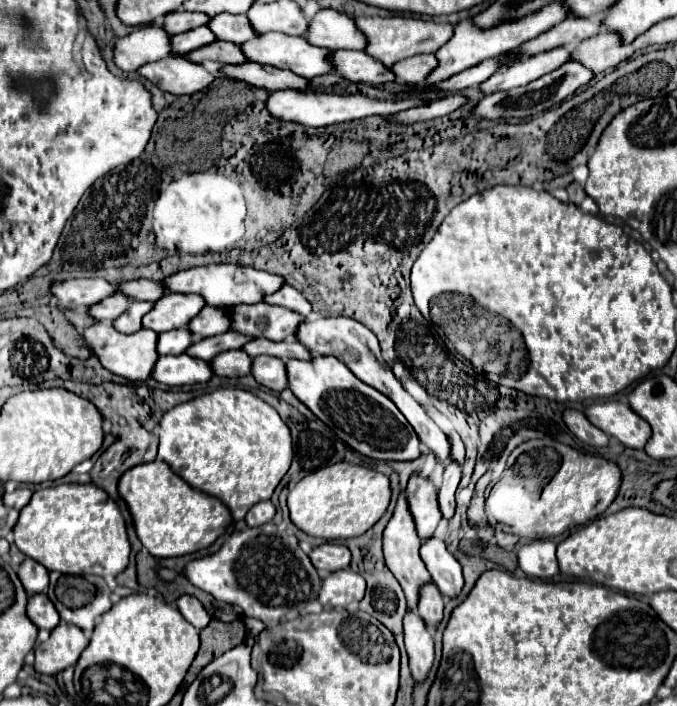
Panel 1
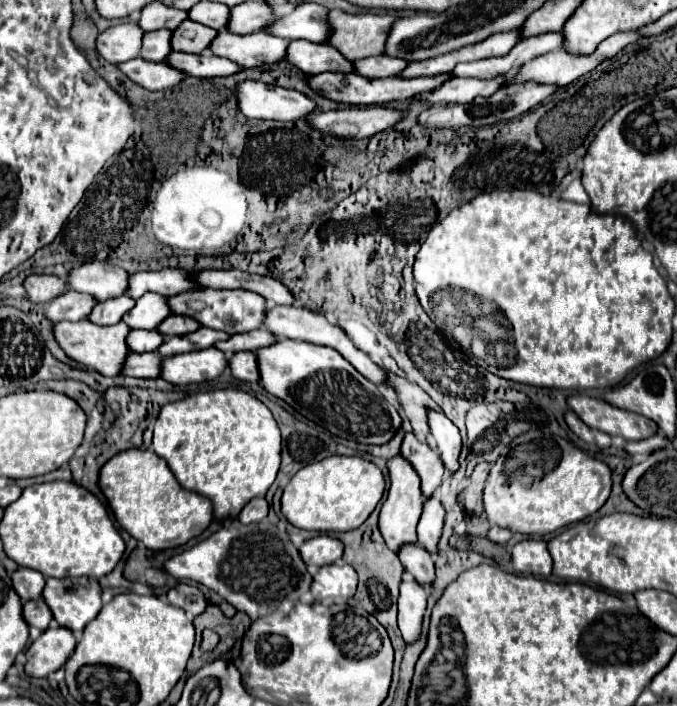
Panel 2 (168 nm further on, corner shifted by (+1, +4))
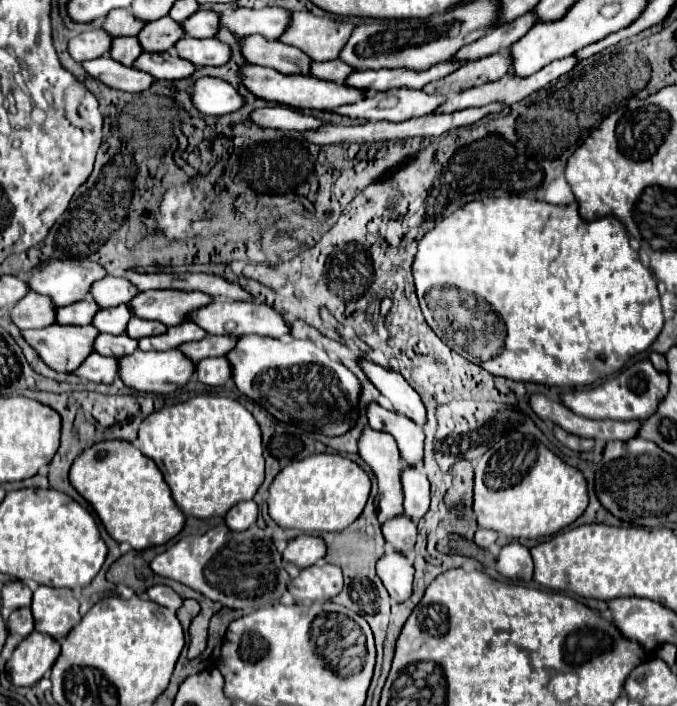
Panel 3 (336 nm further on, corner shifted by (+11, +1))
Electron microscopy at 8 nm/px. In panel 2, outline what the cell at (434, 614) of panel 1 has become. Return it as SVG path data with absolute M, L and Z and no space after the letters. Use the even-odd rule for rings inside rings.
M417 543L417 545L403 545L399 551L401 565L411 573L411 577L419 585L431 585L435 581L435 565L433 557Z

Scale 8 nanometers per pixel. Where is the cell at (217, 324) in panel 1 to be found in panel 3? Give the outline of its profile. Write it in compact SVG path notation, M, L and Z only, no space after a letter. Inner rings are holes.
M133 316L129 320L129 326L125 328L125 334L129 334L131 338L143 338L143 336L153 336L153 334L163 334L165 330L167 326L161 322L149 322L149 320Z

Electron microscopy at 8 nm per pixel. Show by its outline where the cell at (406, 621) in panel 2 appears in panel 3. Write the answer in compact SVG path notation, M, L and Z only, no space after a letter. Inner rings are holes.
M389 548L377 562L377 576L385 584L393 602L405 602L411 596L413 564L409 556L397 554L397 550Z

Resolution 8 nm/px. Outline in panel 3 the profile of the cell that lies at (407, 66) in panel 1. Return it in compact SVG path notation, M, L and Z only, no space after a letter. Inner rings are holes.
M333 60L333 62L313 62L309 74L321 80L329 80L329 82L345 82L345 78L353 72L351 66L347 66L341 60Z

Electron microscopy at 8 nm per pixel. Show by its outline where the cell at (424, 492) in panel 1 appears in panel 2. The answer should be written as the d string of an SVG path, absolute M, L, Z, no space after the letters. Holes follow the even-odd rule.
M407 433L403 439L401 455L411 463L411 467L415 467L415 471L421 479L423 497L429 499L443 481L443 473L445 473L443 461L439 459L439 455L429 445L423 445L411 433Z

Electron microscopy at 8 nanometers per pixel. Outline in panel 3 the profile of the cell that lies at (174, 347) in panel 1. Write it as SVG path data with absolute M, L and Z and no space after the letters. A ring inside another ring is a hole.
M99 334L97 342L93 346L93 350L101 356L111 356L111 358L119 358L125 354L131 354L137 348L137 340L129 338L127 334Z

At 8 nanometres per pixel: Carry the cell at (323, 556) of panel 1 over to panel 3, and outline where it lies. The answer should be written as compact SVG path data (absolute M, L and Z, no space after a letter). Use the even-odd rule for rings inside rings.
M301 534L289 540L287 548L283 550L285 569L292 578L297 577L301 569L313 566L323 556L325 556L325 542L319 536L309 534Z

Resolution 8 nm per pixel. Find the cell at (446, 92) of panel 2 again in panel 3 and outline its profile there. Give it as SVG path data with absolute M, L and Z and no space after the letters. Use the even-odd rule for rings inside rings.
M387 90L387 92L375 92L363 98L355 104L337 106L331 112L359 118L359 120L391 120L391 122L403 122L409 118L431 114L443 98L425 94L421 90Z

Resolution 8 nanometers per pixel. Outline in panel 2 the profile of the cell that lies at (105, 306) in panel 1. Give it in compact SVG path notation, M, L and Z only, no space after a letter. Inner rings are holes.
M67 291L65 295L53 299L45 307L45 315L51 321L79 321L91 315L91 307L95 307L99 301L91 299L91 295L79 295L75 291Z

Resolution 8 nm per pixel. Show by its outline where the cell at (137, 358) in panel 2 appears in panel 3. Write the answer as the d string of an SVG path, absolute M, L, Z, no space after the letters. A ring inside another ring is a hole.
M93 352L71 374L85 378L85 380L91 380L91 382L97 382L97 384L111 384L117 378L117 360Z

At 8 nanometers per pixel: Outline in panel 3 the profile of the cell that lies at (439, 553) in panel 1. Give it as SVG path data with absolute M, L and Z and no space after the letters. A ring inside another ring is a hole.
M405 466L401 470L401 484L403 484L403 496L405 496L405 512L419 520L429 510L429 480L421 466Z

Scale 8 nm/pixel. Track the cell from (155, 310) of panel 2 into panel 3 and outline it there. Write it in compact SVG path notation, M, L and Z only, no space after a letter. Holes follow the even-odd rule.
M127 304L115 306L115 308L101 308L95 316L93 316L93 326L99 332L107 332L107 334L123 334L125 326L131 318L131 312L127 308Z

